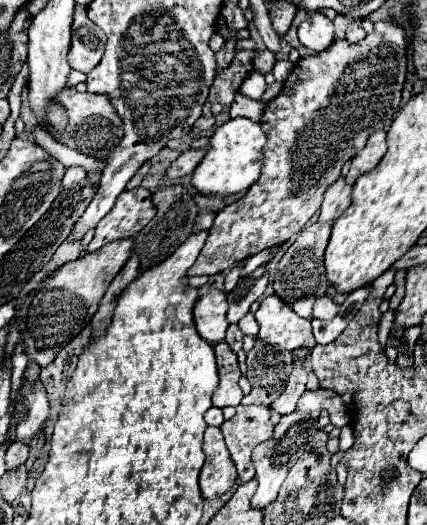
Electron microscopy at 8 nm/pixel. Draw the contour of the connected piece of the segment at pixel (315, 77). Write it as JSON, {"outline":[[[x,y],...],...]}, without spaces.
{"outline":[[[377,22],[375,30],[355,46],[347,46],[347,40],[335,40],[327,52],[301,58],[283,82],[279,96],[265,106],[261,116],[261,128],[267,134],[267,144],[263,146],[263,168],[259,180],[243,198],[225,206],[215,216],[207,242],[189,270],[189,276],[213,276],[223,270],[231,270],[235,264],[251,258],[253,254],[287,242],[293,234],[301,232],[309,218],[321,208],[323,194],[339,178],[343,164],[367,144],[367,138],[373,132],[387,130],[395,120],[401,106],[405,70],[405,32],[393,22]]]}

